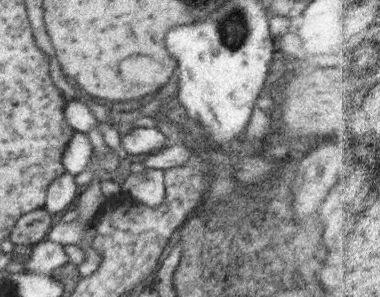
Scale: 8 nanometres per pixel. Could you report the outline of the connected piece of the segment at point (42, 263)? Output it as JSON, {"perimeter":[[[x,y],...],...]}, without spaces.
{"perimeter":[[[49,239],[35,244],[30,255],[30,269],[46,270],[51,274],[59,274],[69,264],[63,245]]]}

